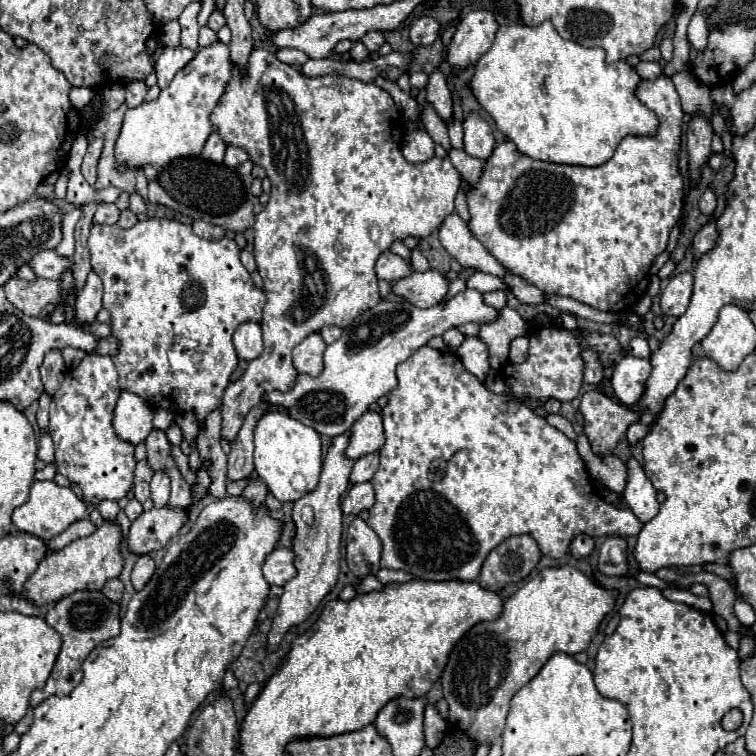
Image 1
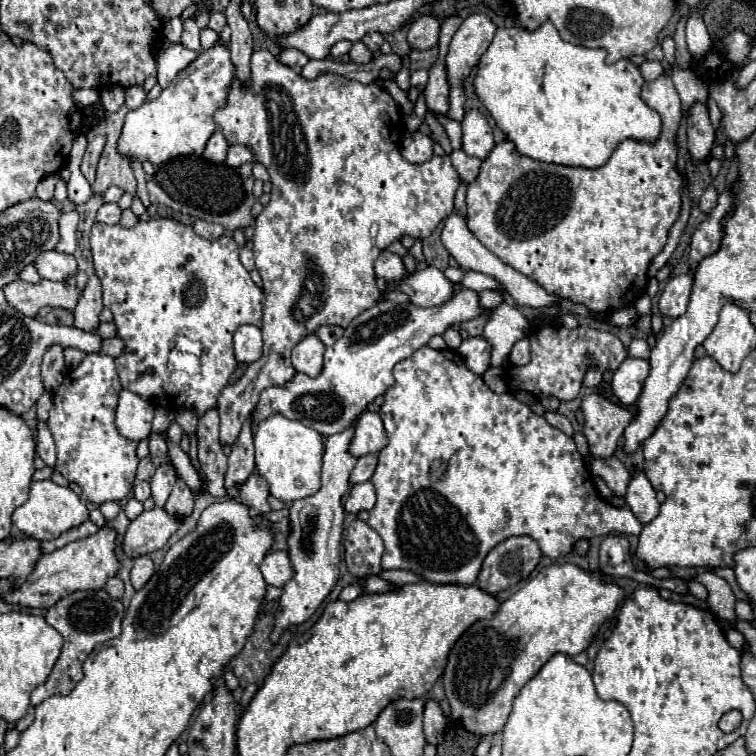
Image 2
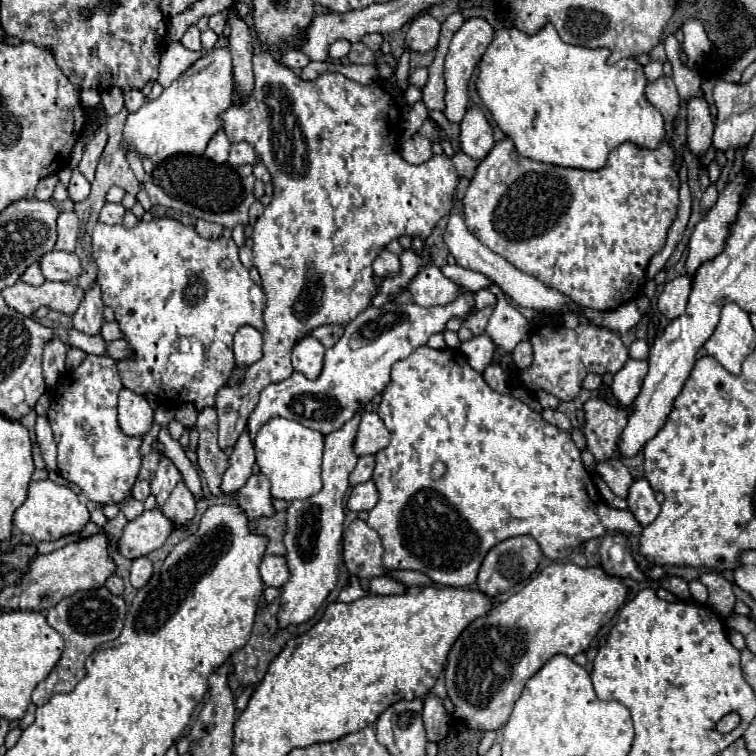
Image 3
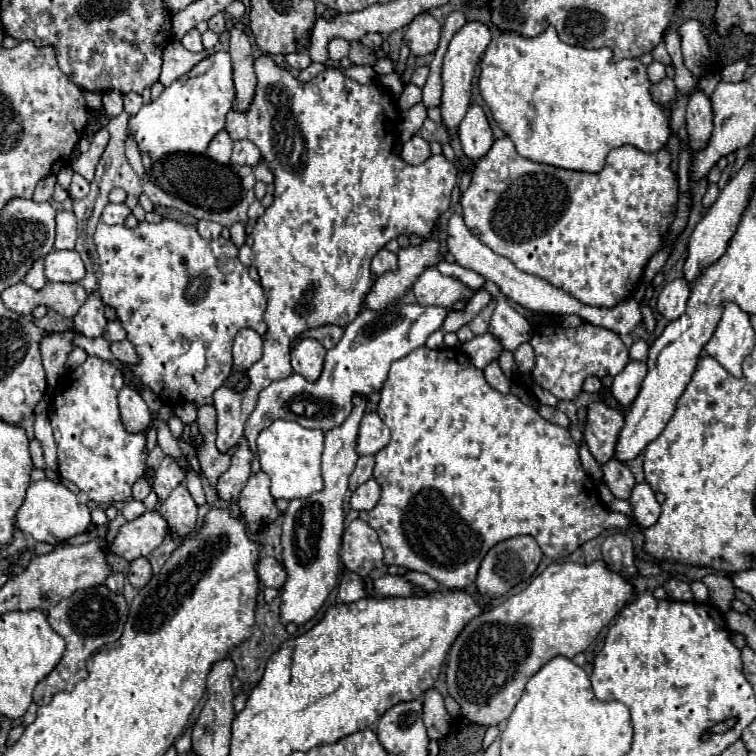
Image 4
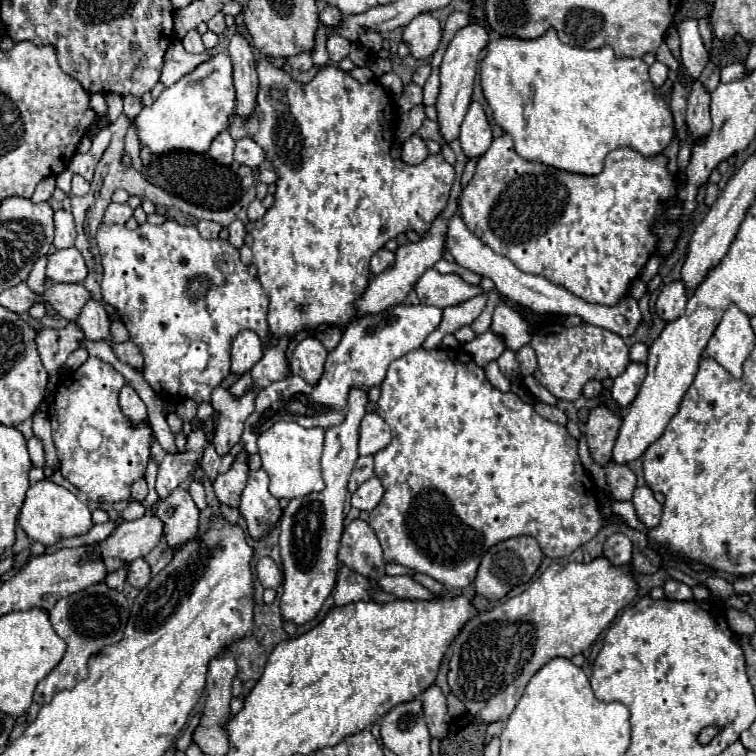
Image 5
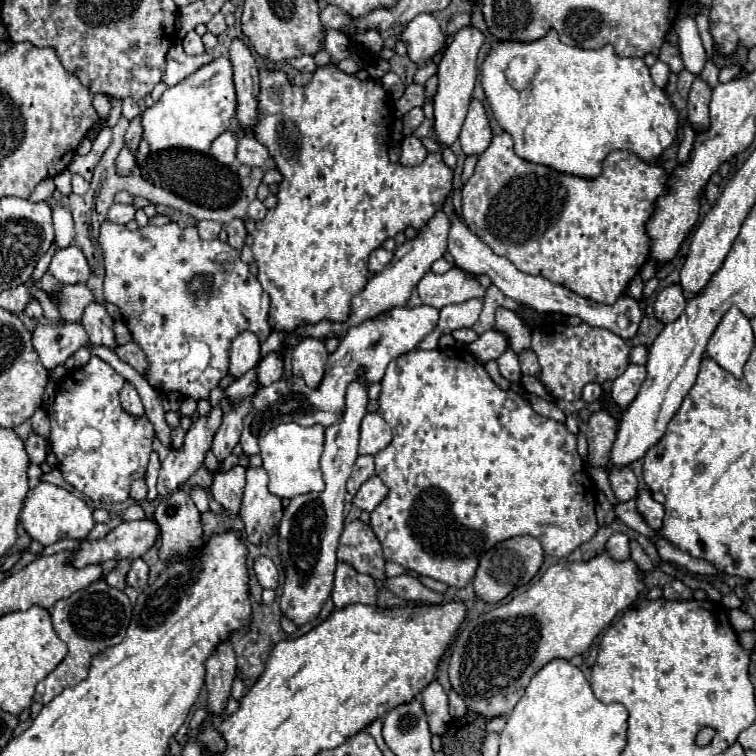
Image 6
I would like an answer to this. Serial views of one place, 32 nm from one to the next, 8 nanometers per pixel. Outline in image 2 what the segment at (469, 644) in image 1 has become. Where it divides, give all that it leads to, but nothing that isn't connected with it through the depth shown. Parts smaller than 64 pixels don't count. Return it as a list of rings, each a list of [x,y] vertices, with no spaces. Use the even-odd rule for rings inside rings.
[[[552,564],[542,568],[536,578],[500,604],[492,618],[474,622],[454,644],[444,670],[444,690],[452,706],[452,720],[462,722],[464,728],[474,734],[500,732],[512,712],[512,700],[520,694],[522,686],[554,654],[562,652],[566,656],[576,656],[584,652],[608,616],[612,618],[622,600],[624,590],[614,582],[606,582],[600,572],[588,572],[574,564]]]

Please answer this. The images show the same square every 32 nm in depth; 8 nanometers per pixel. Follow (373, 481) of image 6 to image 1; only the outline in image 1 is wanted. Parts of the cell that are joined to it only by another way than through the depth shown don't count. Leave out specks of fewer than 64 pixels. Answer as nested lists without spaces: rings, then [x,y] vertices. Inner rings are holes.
[[[370,482],[354,484],[342,502],[344,514],[360,514],[374,506],[374,488]]]

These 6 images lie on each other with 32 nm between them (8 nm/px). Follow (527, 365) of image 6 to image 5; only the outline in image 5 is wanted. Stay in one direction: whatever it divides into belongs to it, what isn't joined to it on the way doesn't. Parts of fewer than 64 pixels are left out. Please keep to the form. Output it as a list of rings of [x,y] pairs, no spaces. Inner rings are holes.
[[[524,346],[516,352],[516,358],[518,358],[518,364],[520,364],[520,370],[522,370],[522,376],[526,374],[534,374],[536,368],[538,368],[538,362],[536,362],[536,354],[530,346]]]

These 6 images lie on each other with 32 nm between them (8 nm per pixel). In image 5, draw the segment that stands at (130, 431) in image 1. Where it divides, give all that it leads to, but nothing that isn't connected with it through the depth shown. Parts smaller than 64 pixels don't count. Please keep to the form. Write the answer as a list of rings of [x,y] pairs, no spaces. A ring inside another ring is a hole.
[[[124,384],[124,388],[120,390],[120,408],[136,424],[146,420],[146,406],[130,384]]]

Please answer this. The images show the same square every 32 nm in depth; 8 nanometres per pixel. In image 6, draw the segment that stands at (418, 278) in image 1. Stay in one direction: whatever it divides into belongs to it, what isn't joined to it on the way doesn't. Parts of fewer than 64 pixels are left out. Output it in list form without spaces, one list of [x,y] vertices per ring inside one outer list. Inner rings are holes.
[[[452,266],[444,276],[428,272],[418,284],[420,300],[432,308],[444,308],[448,304],[460,304],[470,298],[486,298],[486,288],[476,276]]]

